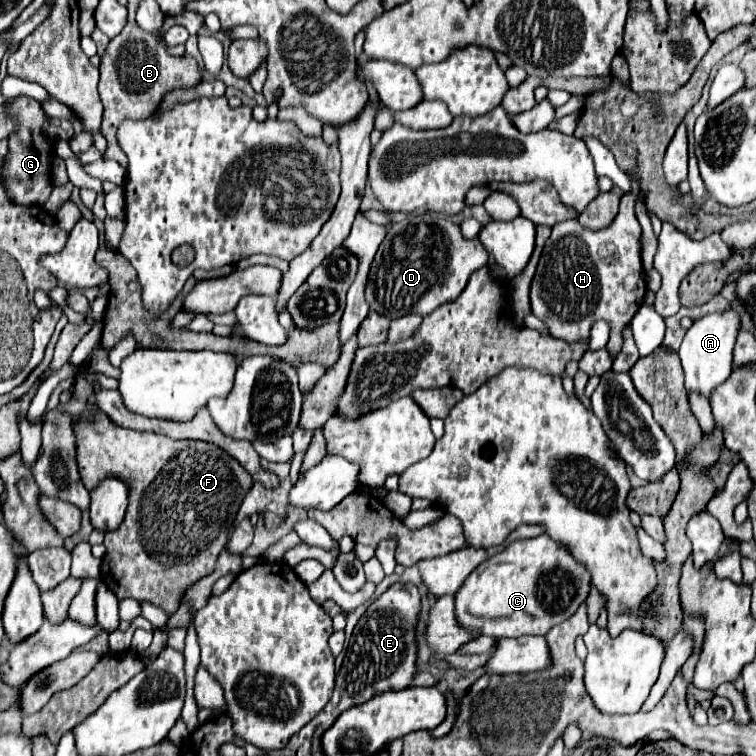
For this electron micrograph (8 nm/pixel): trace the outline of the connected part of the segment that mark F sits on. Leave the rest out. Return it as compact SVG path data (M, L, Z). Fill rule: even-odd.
M101 412L91 422L81 418L75 430L79 474L87 490L93 490L109 476L125 480L129 486L129 506L123 524L113 532L105 532L107 552L101 560L101 580L115 590L117 598L129 596L135 600L147 600L153 606L163 608L167 614L173 614L179 608L185 588L215 570L217 556L227 544L239 506L253 486L251 476L235 458L215 444L199 440L169 440L155 432L121 428L113 424L109 416L101 416Z

